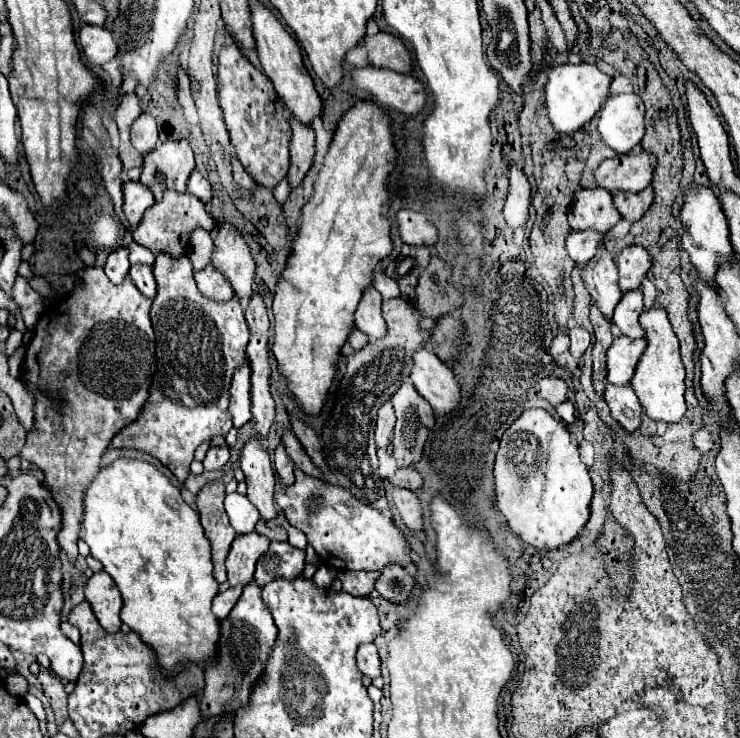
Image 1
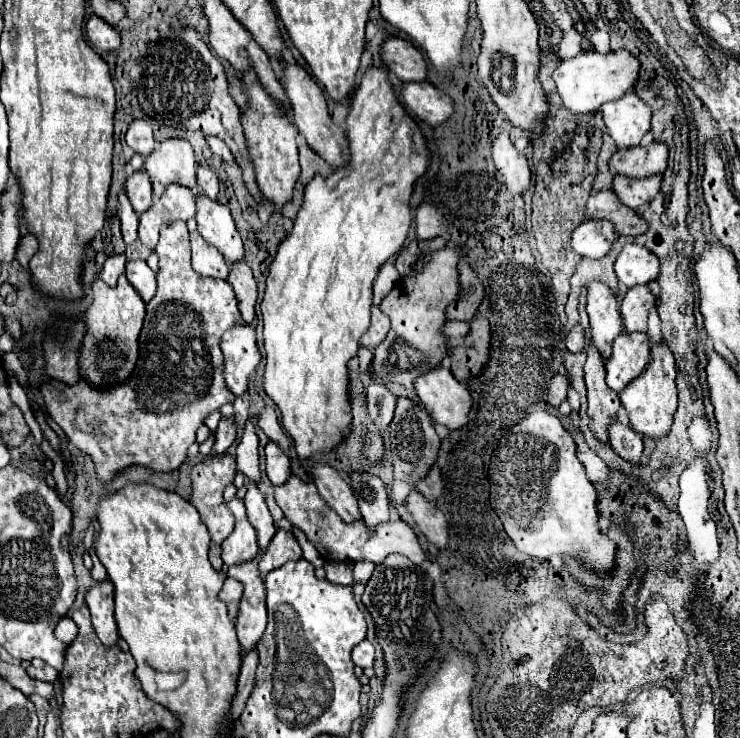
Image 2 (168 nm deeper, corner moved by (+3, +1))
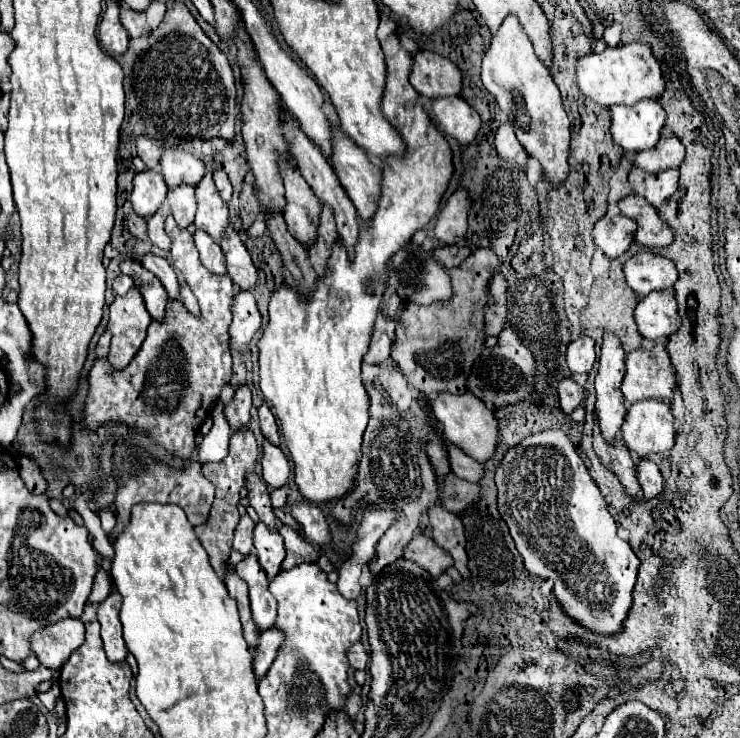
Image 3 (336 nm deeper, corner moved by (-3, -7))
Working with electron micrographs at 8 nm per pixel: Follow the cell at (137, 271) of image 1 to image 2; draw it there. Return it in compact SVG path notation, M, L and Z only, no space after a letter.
M144 260L128 262L126 278L136 288L136 292L142 296L144 302L152 300L152 296L156 294L156 274L150 270L150 266Z

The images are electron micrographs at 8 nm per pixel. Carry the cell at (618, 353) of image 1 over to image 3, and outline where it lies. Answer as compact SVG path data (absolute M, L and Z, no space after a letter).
M656 344L652 350L638 348L626 354L626 376L622 380L622 394L632 404L646 398L662 398L662 400L674 400L674 388L676 378L670 366L670 358L664 352L664 344Z

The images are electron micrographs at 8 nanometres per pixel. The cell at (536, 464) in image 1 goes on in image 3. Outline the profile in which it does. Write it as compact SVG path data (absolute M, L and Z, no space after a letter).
M548 428L524 438L504 454L494 482L498 486L498 512L510 528L510 536L524 558L526 570L538 578L554 580L554 594L564 612L588 626L592 632L620 632L622 620L632 604L632 590L640 560L632 552L630 544L616 536L616 524L608 512L608 504L604 502L568 434L558 428Z

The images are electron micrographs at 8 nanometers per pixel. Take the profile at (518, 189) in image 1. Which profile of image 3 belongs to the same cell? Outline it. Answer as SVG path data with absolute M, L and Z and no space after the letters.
M504 124L504 126L498 128L498 132L496 132L496 150L498 150L500 158L504 158L506 162L512 162L512 164L520 166L522 170L526 170L528 154L522 148L522 144L516 140L512 124Z

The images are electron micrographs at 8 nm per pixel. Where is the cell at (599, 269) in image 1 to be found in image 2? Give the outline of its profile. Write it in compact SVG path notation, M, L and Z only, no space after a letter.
M592 282L588 286L588 316L592 344L608 362L612 354L612 342L622 332L620 320L620 302L602 282Z

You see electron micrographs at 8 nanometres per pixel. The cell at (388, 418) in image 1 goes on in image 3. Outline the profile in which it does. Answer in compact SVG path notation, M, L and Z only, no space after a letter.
M384 364L380 366L380 384L388 394L390 404L394 404L400 412L406 412L414 400L414 392L408 388L406 378L402 376L402 372L396 370L388 370Z

